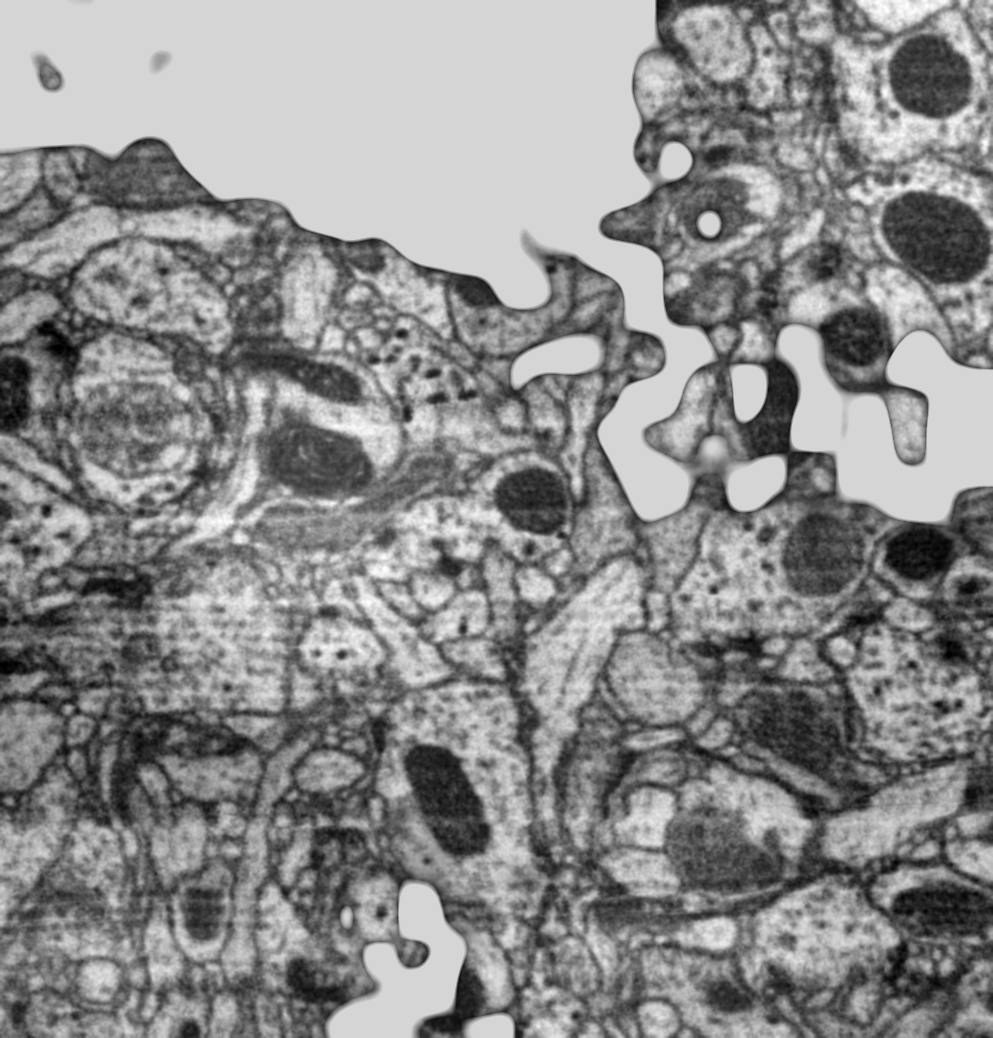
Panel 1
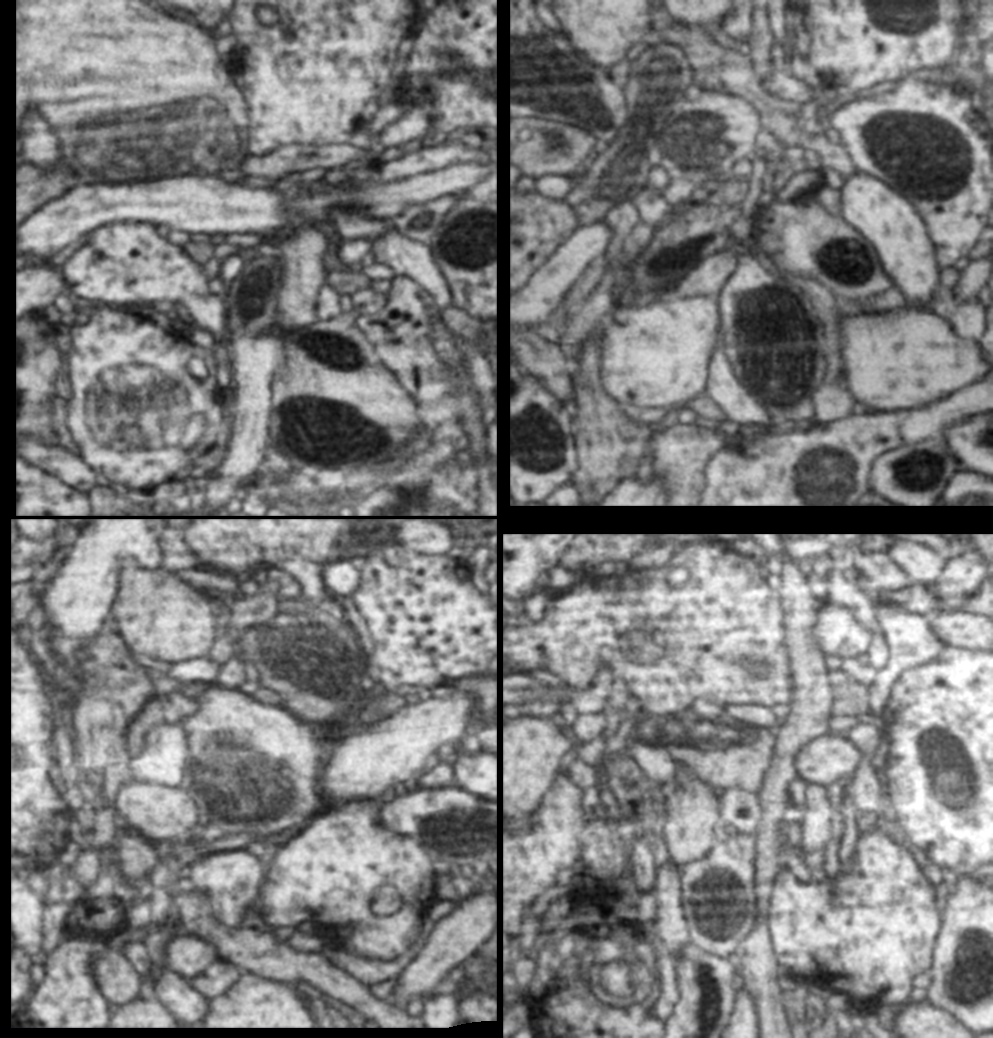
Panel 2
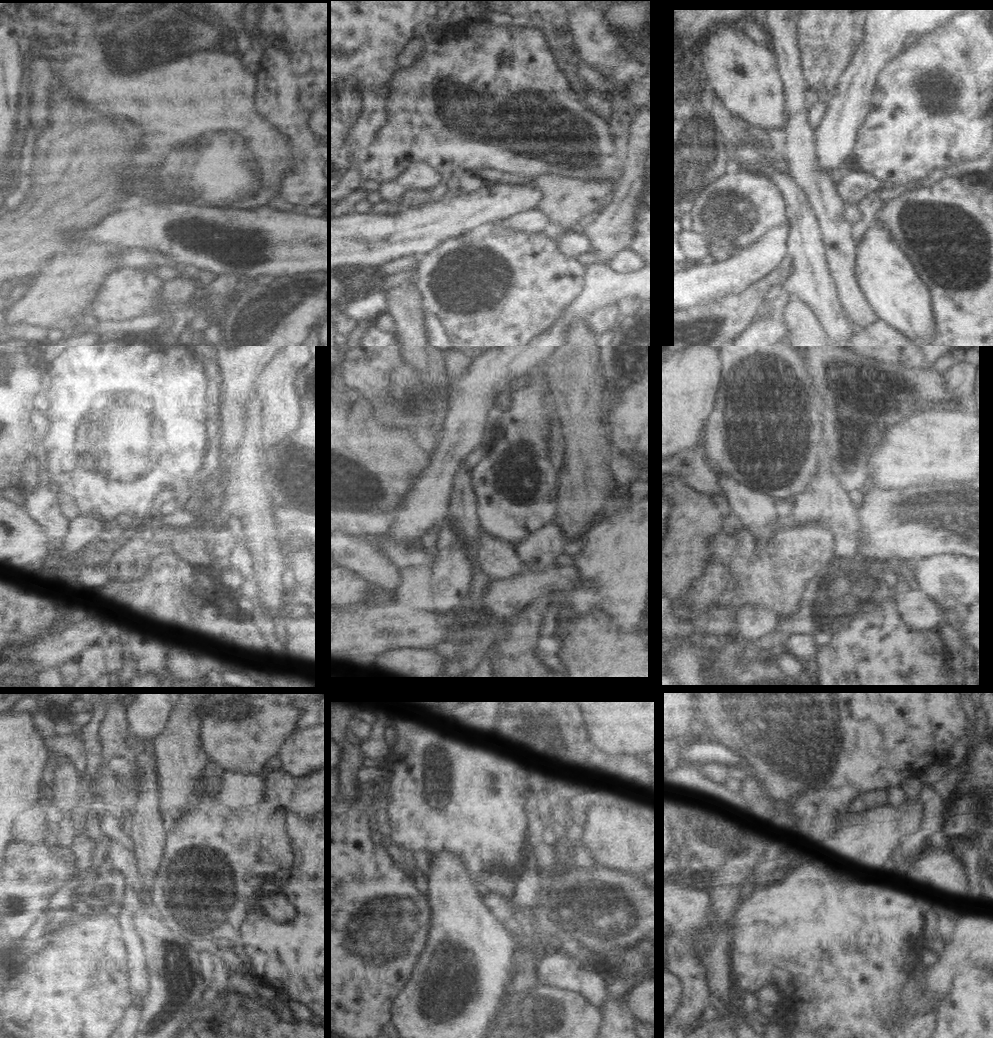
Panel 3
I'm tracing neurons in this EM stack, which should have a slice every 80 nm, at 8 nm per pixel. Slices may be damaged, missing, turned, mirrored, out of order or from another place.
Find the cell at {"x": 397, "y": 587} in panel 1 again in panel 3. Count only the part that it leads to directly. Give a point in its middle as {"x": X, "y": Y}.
{"x": 347, "y": 589}

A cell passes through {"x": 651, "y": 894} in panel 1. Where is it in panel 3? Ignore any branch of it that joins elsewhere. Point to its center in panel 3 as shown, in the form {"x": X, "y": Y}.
{"x": 616, "y": 838}

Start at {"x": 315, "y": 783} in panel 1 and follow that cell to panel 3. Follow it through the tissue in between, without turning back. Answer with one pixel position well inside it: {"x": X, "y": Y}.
{"x": 315, "y": 748}

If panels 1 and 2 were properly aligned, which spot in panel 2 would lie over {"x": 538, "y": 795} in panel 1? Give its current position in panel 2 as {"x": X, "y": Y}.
{"x": 57, "y": 742}

